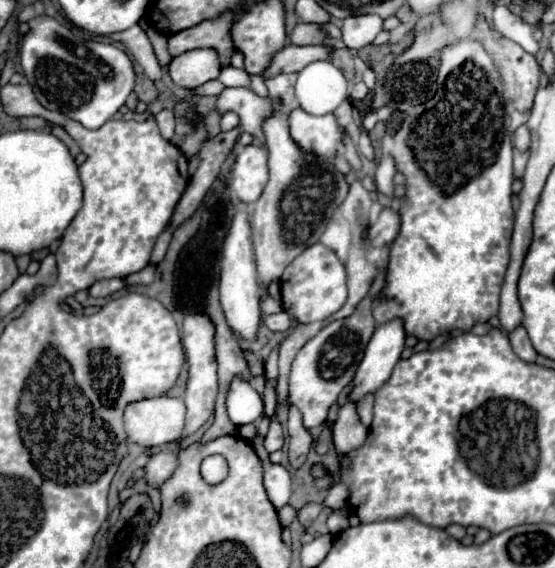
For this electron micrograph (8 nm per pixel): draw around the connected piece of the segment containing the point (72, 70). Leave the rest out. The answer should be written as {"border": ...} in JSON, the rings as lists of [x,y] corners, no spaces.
{"border":[[[38,16],[28,24],[30,30],[20,42],[20,64],[24,66],[28,82],[34,86],[38,102],[86,128],[100,128],[124,106],[128,94],[134,90],[136,74],[130,58],[112,44],[78,40],[66,26],[48,16]]]}

